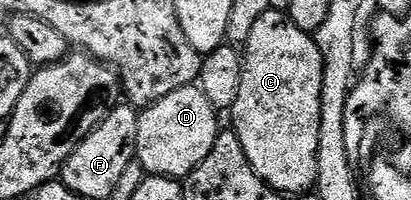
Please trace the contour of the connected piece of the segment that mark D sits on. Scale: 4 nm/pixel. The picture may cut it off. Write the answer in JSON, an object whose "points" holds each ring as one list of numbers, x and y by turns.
{"points":[[200,85,184,86,171,92,171,96,163,96,163,100,153,102,138,113,136,161,141,163,146,175,158,174,178,180,188,178,196,166,207,160,207,152,215,148,219,133,217,118,218,111,213,109]]}

